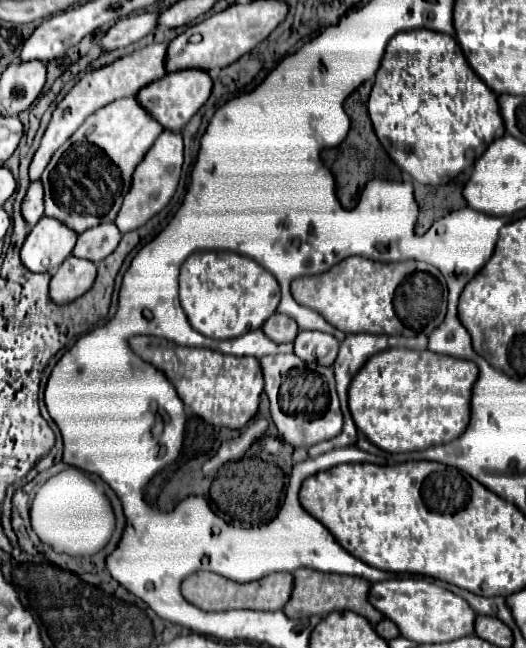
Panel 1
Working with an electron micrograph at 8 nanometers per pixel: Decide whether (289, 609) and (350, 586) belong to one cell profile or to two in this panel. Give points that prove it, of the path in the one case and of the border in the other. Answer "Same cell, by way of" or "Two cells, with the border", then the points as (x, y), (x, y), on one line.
Same cell, by way of (320, 607)

